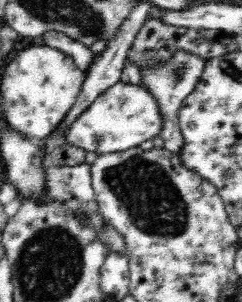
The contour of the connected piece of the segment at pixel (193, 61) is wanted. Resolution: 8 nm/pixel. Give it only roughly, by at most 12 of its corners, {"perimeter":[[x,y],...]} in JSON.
{"perimeter":[[177,48],[138,67],[155,98],[159,135],[177,155],[178,115],[208,59]]}

